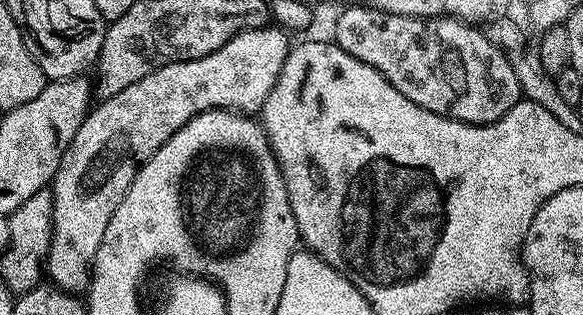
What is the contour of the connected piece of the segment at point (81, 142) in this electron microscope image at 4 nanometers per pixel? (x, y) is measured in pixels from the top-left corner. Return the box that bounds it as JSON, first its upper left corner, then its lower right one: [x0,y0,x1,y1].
[46,24,290,295]

